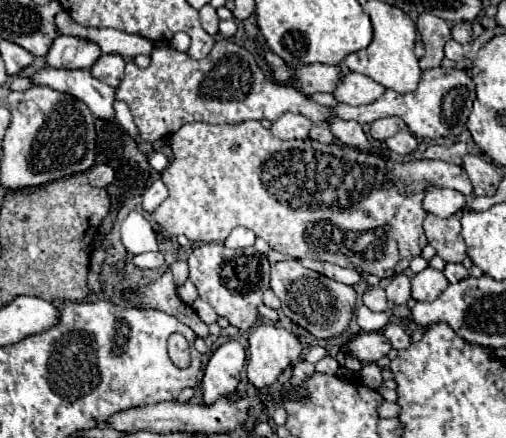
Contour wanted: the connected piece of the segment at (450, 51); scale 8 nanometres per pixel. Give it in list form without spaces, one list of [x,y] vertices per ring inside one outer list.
[[[449,40],[449,42],[445,44],[445,56],[447,56],[449,60],[453,60],[453,62],[463,60],[463,58],[465,58],[465,54],[463,54],[463,46],[461,46],[459,42],[455,42],[455,40]]]

